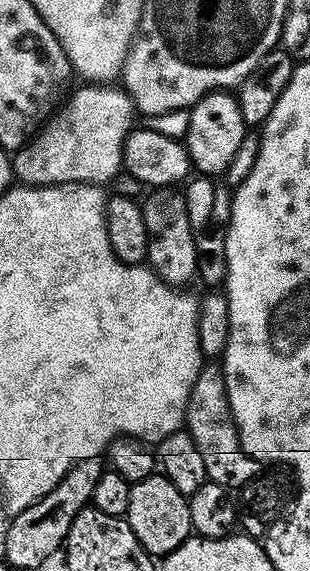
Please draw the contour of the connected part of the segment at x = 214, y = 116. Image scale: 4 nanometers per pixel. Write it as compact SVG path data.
M223 91L213 93L191 111L192 121L188 124L188 153L192 167L201 177L227 177L240 158L244 141L249 139L250 132L242 118L239 101Z

